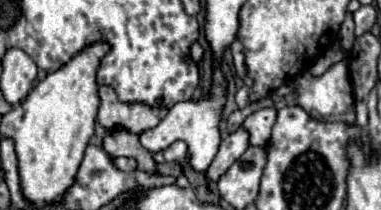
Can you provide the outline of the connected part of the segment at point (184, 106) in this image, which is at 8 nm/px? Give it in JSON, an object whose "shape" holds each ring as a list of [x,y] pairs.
{"shape":[[[216,72],[214,74],[214,88],[212,88],[212,94],[206,98],[206,100],[198,100],[198,102],[178,102],[174,104],[166,118],[162,118],[162,122],[156,126],[156,128],[150,128],[146,132],[142,132],[138,138],[140,138],[140,144],[150,152],[150,154],[156,154],[164,148],[168,148],[170,144],[174,144],[176,140],[184,140],[188,147],[188,154],[190,154],[190,165],[197,172],[206,172],[210,162],[214,160],[216,152],[218,152],[218,146],[220,146],[220,132],[218,132],[218,122],[220,122],[220,110],[224,106],[224,98],[226,96],[226,82],[224,82],[224,76],[222,72]]]}

